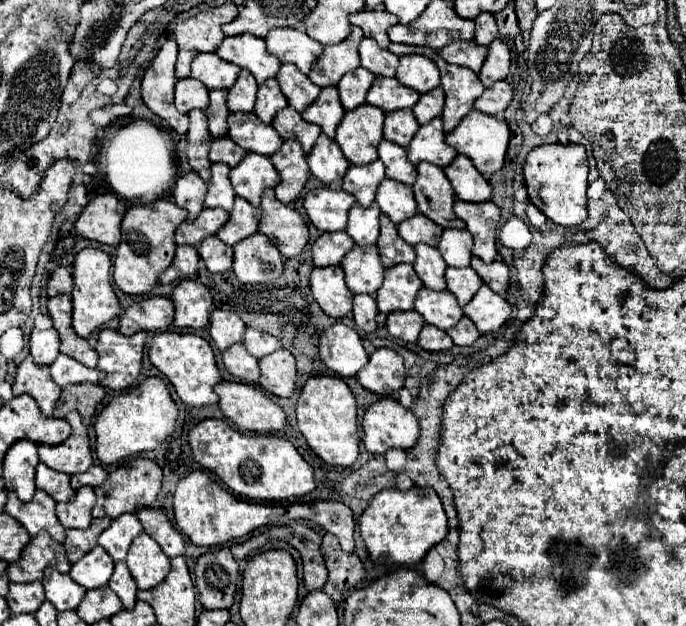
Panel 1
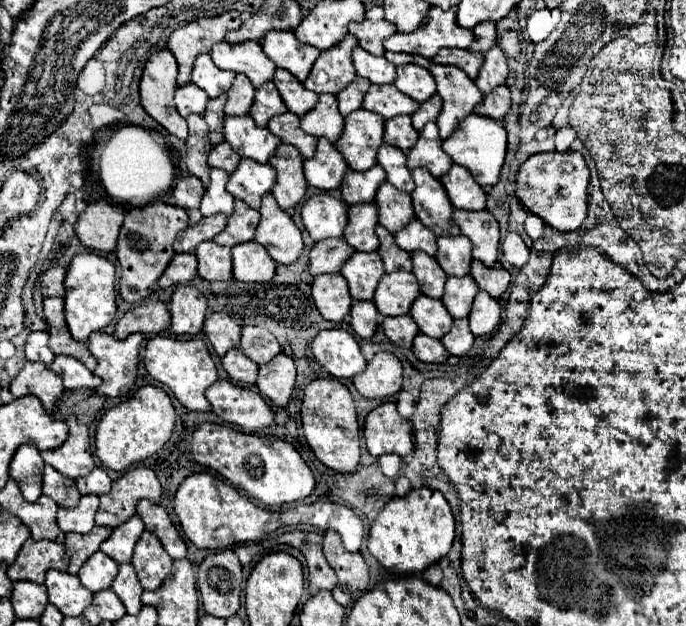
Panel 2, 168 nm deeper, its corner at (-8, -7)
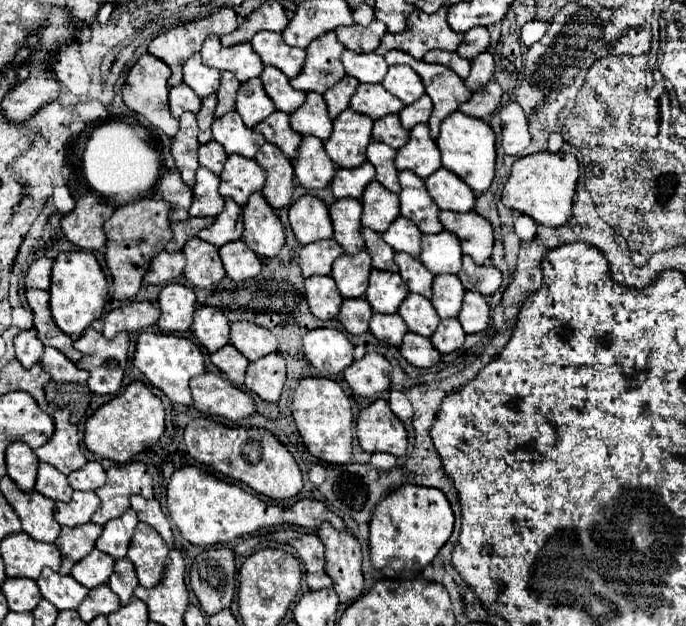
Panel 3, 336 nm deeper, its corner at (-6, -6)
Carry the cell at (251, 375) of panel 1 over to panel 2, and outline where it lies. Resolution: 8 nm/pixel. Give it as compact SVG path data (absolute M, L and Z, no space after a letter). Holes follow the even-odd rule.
M237 347L231 349L231 351L227 351L221 357L221 365L223 365L223 369L229 373L229 377L233 381L253 385L255 379L257 379L257 369L259 367L253 361L249 361L247 355L241 349L237 349Z

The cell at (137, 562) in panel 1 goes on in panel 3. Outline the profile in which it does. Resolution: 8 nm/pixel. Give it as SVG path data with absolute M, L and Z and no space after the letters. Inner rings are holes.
M139 522L127 558L135 564L135 572L141 586L153 588L159 584L159 578L165 568L167 552L169 548L161 540L161 536L151 526Z

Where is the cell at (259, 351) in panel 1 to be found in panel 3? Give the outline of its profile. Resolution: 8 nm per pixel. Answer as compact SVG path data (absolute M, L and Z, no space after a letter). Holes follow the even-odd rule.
M249 322L231 324L231 344L251 362L277 350L275 336L267 328Z

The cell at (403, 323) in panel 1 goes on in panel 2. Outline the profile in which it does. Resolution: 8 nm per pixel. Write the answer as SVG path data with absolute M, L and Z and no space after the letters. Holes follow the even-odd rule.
M399 315L399 317L385 317L381 323L385 335L399 347L409 349L413 345L413 337L419 333L415 321L409 315Z

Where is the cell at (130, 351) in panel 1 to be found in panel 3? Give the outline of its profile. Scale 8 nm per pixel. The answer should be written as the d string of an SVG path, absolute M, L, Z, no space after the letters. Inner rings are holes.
M89 326L79 338L75 338L73 346L83 354L77 366L91 374L87 380L89 390L115 396L121 390L127 368L129 336L121 332L113 340L107 340L101 332Z

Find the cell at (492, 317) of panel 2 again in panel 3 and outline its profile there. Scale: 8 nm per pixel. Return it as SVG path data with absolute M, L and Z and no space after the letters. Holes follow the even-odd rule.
M467 292L463 300L463 308L459 312L459 322L465 334L483 332L491 322L489 302L485 300L485 296L481 296L479 292Z

